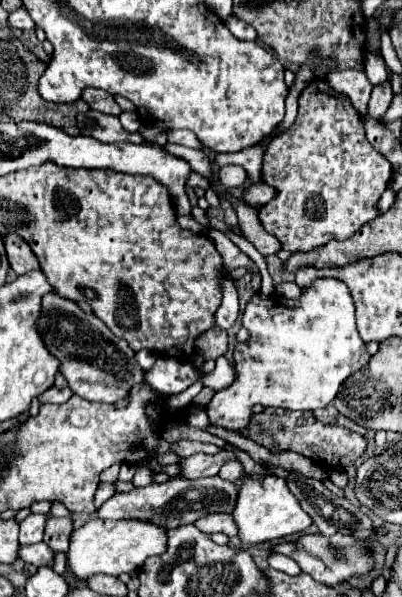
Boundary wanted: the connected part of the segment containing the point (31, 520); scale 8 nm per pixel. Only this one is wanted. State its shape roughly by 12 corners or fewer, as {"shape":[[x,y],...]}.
{"shape":[[32,513],[20,523],[20,543],[40,543],[50,513]]}

